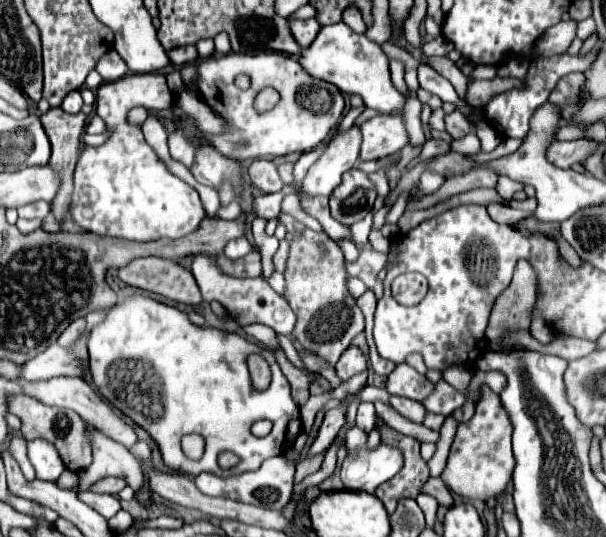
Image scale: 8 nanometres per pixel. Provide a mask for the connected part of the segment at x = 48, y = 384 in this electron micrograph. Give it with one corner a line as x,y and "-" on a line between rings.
57,377
53,381
37,381
37,385
25,385
25,393
31,397
37,397
41,403
45,405
55,405
55,407
65,407
65,409
73,409
75,413
79,413
83,419
87,419
91,425
99,427
101,433
105,433
107,437
111,437
113,441
125,445
127,449
131,449
137,443
137,435
135,429
123,419
119,417
113,407
83,379
79,377

